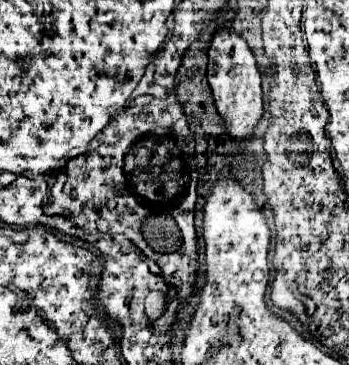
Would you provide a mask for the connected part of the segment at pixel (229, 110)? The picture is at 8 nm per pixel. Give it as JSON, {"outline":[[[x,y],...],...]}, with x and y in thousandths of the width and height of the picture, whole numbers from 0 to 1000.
{"outline":[[[628,74],[616,85],[593,151],[599,151],[593,216],[616,266],[616,293],[650,337],[650,364],[679,381],[713,381],[754,304],[748,200],[736,189],[731,151],[708,112],[696,107],[696,96],[685,96],[668,74]]]}

